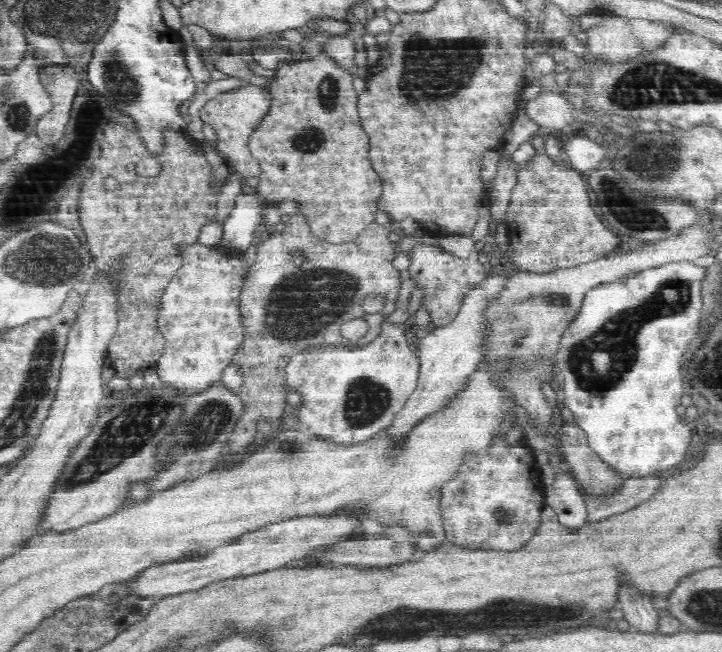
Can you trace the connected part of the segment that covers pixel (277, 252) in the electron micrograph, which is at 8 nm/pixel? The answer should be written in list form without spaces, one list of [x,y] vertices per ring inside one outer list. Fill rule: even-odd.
[[[298,212],[286,215],[282,230],[272,232],[261,241],[256,259],[248,268],[240,288],[240,308],[249,329],[232,362],[241,366],[245,376],[240,397],[246,401],[248,410],[227,442],[229,460],[234,461],[240,454],[247,456],[260,424],[276,426],[289,413],[288,394],[294,391],[294,387],[288,383],[287,366],[293,356],[313,349],[334,351],[362,347],[380,334],[379,324],[397,310],[396,304],[402,292],[400,272],[393,267],[397,254],[397,227],[398,223],[393,219],[387,224],[380,224],[374,218],[356,236],[341,243],[328,243],[316,235],[308,217]],[[292,247],[308,251],[310,262],[294,266],[287,254]],[[373,294],[380,294],[386,299],[385,307],[378,314],[368,316],[362,303]],[[360,316],[366,317],[370,323],[368,334],[356,342],[342,338],[340,323]]]

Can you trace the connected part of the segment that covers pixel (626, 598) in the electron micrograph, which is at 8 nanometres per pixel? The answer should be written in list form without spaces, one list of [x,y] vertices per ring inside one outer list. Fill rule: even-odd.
[[[632,588],[620,592],[620,609],[632,630],[640,634],[660,634],[660,614],[647,598],[638,596]]]

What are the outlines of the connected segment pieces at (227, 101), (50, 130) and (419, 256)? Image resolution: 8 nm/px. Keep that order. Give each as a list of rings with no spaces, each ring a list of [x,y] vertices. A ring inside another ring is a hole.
[[[241,86],[210,98],[199,110],[202,122],[206,126],[210,126],[216,134],[217,152],[225,158],[232,172],[236,172],[244,178],[258,176],[261,173],[258,159],[252,155],[249,142],[250,136],[268,116],[271,102],[272,96],[268,90],[253,86]]]
[[[47,63],[39,77],[51,102],[50,110],[38,120],[35,133],[45,144],[54,144],[66,132],[72,106],[80,88],[80,74],[73,64]]]
[[[418,243],[408,252],[410,265],[408,271],[410,278],[423,291],[422,307],[426,307],[431,314],[432,327],[448,324],[456,318],[465,297],[473,287],[481,284],[487,277],[488,266],[467,259],[454,257],[445,251],[443,247]]]

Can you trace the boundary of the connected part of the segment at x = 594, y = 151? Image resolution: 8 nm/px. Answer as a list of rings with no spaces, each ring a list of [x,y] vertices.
[[[573,133],[562,140],[561,152],[565,161],[570,160],[572,168],[585,175],[598,164],[606,162],[606,148],[608,146],[598,145],[584,134]]]

